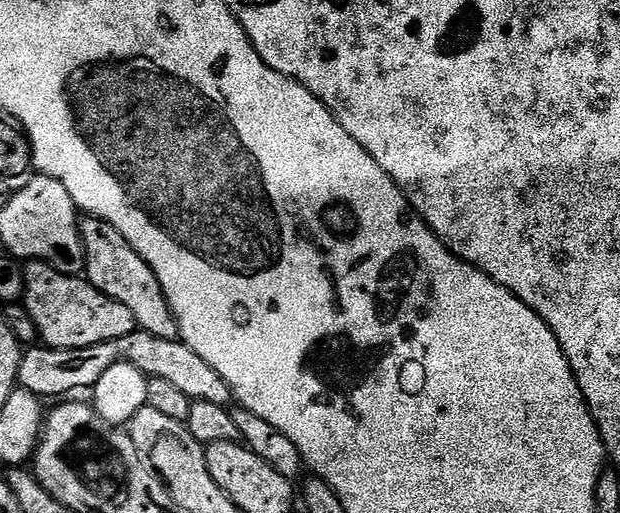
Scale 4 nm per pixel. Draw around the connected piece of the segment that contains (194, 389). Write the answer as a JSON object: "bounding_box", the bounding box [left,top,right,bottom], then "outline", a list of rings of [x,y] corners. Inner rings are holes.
{"bounding_box":[18,328,233,407],"outline":[[[136,328],[129,336],[121,336],[117,340],[105,340],[101,344],[89,344],[89,348],[69,348],[68,350],[53,350],[42,344],[22,351],[19,360],[18,385],[24,390],[39,395],[40,399],[58,399],[76,387],[94,387],[101,376],[105,376],[113,364],[128,362],[133,364],[148,378],[169,380],[176,388],[185,392],[192,402],[209,400],[209,404],[221,404],[230,407],[233,402],[231,389],[225,384],[223,377],[193,348],[189,348],[181,340],[173,338],[158,338],[149,332]]]}

